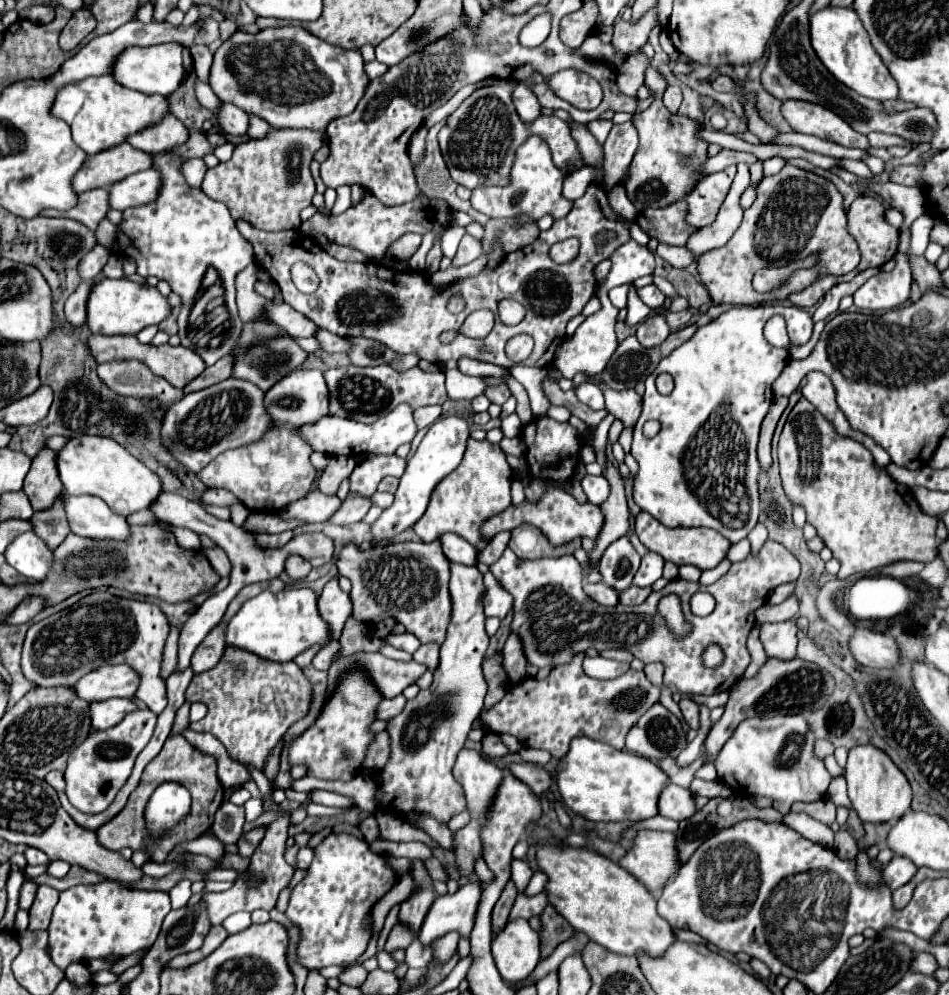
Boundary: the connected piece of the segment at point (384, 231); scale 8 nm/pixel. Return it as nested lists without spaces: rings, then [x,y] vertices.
[[[369,195],[361,203],[349,207],[341,215],[331,215],[327,219],[321,217],[321,215],[313,215],[311,219],[301,223],[299,231],[305,233],[307,237],[325,235],[325,237],[329,237],[331,241],[335,241],[339,245],[349,245],[353,249],[359,249],[371,261],[379,261],[381,255],[391,245],[391,241],[397,241],[405,233],[425,235],[425,233],[433,231],[435,233],[435,243],[427,253],[427,269],[439,269],[439,263],[443,259],[443,251],[441,251],[439,243],[441,243],[443,231],[451,225],[451,219],[453,219],[453,209],[443,199],[429,199],[429,197],[423,195],[423,199],[413,199],[411,203],[403,203],[403,205],[397,205],[397,207],[387,207],[387,205],[383,207],[383,203],[379,203],[375,197]]]

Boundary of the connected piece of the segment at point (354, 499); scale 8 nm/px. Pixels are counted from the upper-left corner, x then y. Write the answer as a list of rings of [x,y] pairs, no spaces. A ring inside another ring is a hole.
[[[349,495],[341,509],[331,517],[331,523],[337,523],[337,525],[349,525],[349,523],[359,523],[367,511],[371,507],[371,501],[369,499],[363,499],[363,497],[357,497],[357,495]]]

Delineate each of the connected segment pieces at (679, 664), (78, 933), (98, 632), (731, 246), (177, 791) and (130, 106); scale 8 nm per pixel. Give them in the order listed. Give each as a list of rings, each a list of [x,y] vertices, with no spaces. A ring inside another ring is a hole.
[[[765,541],[765,545],[761,547],[759,553],[749,553],[745,561],[733,563],[729,567],[729,571],[715,581],[713,585],[703,587],[701,583],[691,583],[685,579],[673,579],[665,585],[665,589],[651,593],[647,597],[647,601],[643,605],[635,605],[635,607],[625,607],[625,605],[617,605],[617,607],[601,607],[599,603],[595,603],[593,599],[589,599],[583,593],[583,567],[579,565],[579,561],[573,555],[563,555],[563,557],[543,557],[543,559],[519,559],[511,549],[505,549],[505,553],[501,555],[501,559],[497,563],[491,565],[491,573],[495,575],[497,581],[501,581],[501,585],[515,597],[513,603],[513,631],[519,633],[523,647],[525,647],[525,655],[527,661],[533,663],[535,667],[557,667],[563,663],[569,663],[579,651],[587,651],[589,647],[595,647],[597,651],[603,649],[613,649],[613,647],[625,647],[629,649],[637,659],[641,659],[643,663],[663,663],[665,665],[665,685],[673,687],[679,693],[703,693],[703,695],[713,695],[719,693],[721,689],[727,691],[735,685],[737,677],[743,675],[743,671],[749,665],[749,651],[747,651],[747,635],[755,625],[755,611],[767,601],[767,595],[771,593],[771,589],[783,585],[783,583],[791,583],[799,577],[801,565],[799,561],[793,557],[791,551],[787,551],[781,543],[775,541]],[[697,591],[709,591],[715,601],[717,607],[711,615],[707,617],[695,617],[689,611],[689,597]],[[675,593],[681,599],[681,607],[683,607],[683,615],[687,619],[687,623],[691,623],[691,633],[685,637],[677,637],[671,633],[671,629],[667,627],[667,623],[663,623],[663,617],[657,611],[657,603],[663,595]],[[709,645],[719,645],[721,651],[725,653],[725,659],[721,663],[721,667],[705,667],[703,665],[703,651]]]
[[[113,881],[97,885],[77,885],[61,893],[49,925],[51,961],[65,971],[69,963],[103,959],[107,955],[127,955],[151,947],[159,935],[165,915],[171,911],[165,891],[127,889]]]
[[[93,591],[73,607],[29,627],[23,645],[21,671],[39,687],[71,687],[85,673],[101,667],[103,663],[127,663],[139,675],[135,699],[143,701],[155,715],[159,715],[167,707],[165,681],[159,677],[167,635],[169,623],[159,605],[121,599],[107,591]]]
[[[785,165],[777,175],[763,177],[763,181],[757,187],[755,203],[745,211],[743,221],[741,221],[739,229],[735,231],[735,235],[729,239],[729,243],[723,245],[721,249],[713,249],[713,251],[705,253],[697,261],[701,281],[707,287],[713,301],[717,305],[729,303],[733,306],[757,306],[759,303],[773,300],[787,300],[791,293],[804,290],[813,281],[817,281],[819,277],[823,277],[823,275],[845,275],[845,273],[853,271],[857,265],[859,265],[859,247],[847,231],[847,213],[843,209],[843,195],[837,191],[837,187],[829,179],[819,177],[811,171],[803,171],[803,169],[793,167],[793,165]],[[805,257],[815,257],[817,259],[816,266],[811,267],[811,269],[795,270],[779,289],[770,293],[755,293],[755,289],[751,285],[755,271],[759,271],[763,267],[789,265],[789,263],[805,259]]]
[[[163,783],[155,789],[151,795],[145,819],[147,829],[153,837],[159,837],[163,831],[169,831],[175,823],[179,823],[191,807],[191,795],[189,791],[179,783]]]
[[[111,75],[81,79],[81,83],[69,83],[67,87],[61,87],[57,91],[55,103],[51,105],[51,115],[63,119],[71,127],[75,145],[87,151],[87,155],[95,155],[103,149],[121,145],[125,137],[157,123],[167,113],[167,99],[163,95],[145,95],[121,87]]]

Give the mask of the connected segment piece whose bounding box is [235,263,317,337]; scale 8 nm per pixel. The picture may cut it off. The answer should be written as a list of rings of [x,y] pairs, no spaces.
[[[251,263],[247,269],[239,271],[235,277],[237,289],[237,307],[243,323],[251,321],[267,321],[279,325],[291,337],[311,337],[317,331],[317,325],[303,317],[299,311],[291,309],[287,303],[275,303],[261,297],[255,291],[255,265]]]

